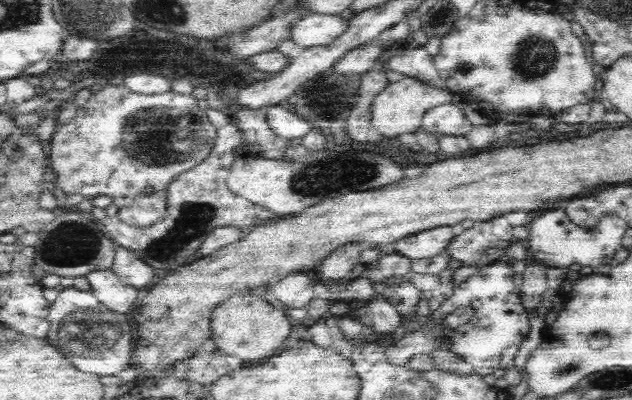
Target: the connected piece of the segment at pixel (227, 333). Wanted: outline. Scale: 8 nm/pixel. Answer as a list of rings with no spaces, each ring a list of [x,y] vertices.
[[[238,291],[232,295],[232,299],[224,299],[214,313],[212,313],[212,339],[218,347],[218,351],[228,353],[228,355],[238,355],[242,361],[252,361],[252,359],[266,359],[276,353],[276,349],[282,345],[282,341],[288,337],[292,331],[290,317],[272,307],[264,295],[258,295],[258,291]]]

